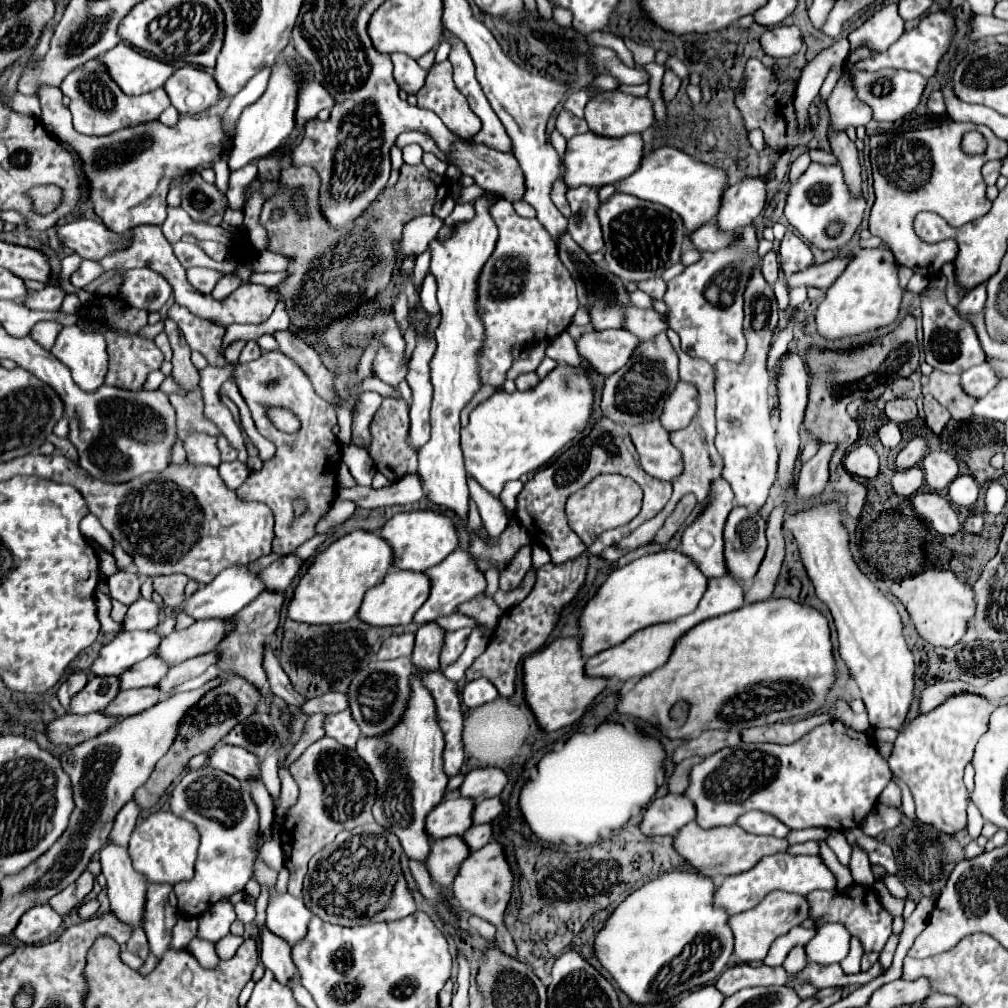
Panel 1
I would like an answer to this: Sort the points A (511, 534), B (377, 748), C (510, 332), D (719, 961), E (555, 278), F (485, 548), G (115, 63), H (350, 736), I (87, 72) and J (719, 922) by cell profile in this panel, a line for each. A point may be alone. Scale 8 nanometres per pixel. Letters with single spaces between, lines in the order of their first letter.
A F
B
C E
D J
G
H
I

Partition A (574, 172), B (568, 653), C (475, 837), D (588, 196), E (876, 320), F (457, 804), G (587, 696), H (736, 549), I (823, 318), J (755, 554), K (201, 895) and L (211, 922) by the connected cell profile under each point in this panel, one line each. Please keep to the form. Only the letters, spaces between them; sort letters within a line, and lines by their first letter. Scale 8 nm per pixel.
A
B G
C
D
E I
F
H J
K
L

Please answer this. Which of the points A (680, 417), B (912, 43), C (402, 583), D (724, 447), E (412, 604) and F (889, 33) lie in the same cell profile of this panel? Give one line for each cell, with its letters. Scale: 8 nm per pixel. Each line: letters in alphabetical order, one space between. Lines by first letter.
A
B
C E
D
F

